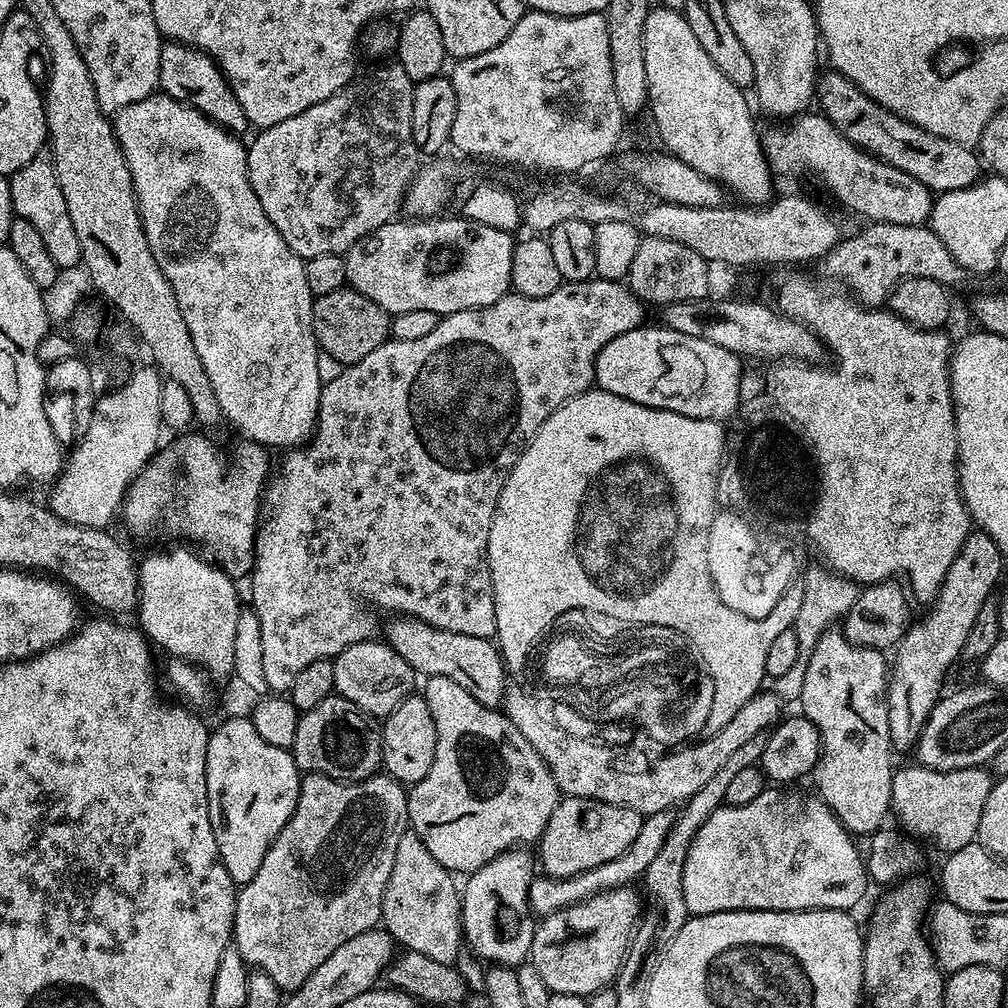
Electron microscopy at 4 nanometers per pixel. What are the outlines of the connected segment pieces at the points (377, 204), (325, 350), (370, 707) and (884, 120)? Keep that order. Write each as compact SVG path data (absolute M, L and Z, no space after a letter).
M392 62L389 68L376 68L365 76L357 75L352 83L330 94L330 98L318 102L318 106L310 106L310 110L302 110L302 114L294 114L294 118L286 118L286 122L278 122L278 126L261 128L255 135L252 144L247 145L248 177L250 186L254 186L254 194L258 194L258 202L262 202L262 210L266 210L266 218L274 222L274 230L282 234L286 246L290 246L294 255L304 260L314 258L318 254L334 254L335 252L343 254L350 246L354 246L358 238L378 230L378 226L389 223L401 211L404 196L417 174L418 149L414 142L414 82L406 74L406 70L400 68L399 63Z
M347 286L334 290L334 294L322 294L312 302L312 329L317 345L325 357L337 360L337 365L357 364L370 350L378 350L389 339L392 331L390 314L382 310L370 298L358 294Z
M375 639L363 640L346 650L339 652L332 660L334 666L334 692L343 700L350 701L355 708L360 708L373 718L389 716L407 696L413 695L412 688L418 684L418 674L386 642L376 644Z
M828 70L825 76L823 73L817 79L814 100L818 108L820 104L822 115L847 140L854 142L854 146L910 174L910 178L918 178L918 182L922 182L922 186L929 188L933 194L970 188L981 179L981 157L969 145L950 142L950 138L930 134L930 130L922 130L909 120L895 116L838 71Z

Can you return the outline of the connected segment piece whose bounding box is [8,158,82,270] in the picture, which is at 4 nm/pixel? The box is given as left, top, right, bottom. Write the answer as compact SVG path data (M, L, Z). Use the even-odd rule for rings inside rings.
M48 158L31 160L22 170L12 173L8 180L12 210L16 216L26 218L38 229L46 251L50 258L62 270L68 270L81 263L82 246L78 246L78 234L74 234L74 222L70 222L70 210L66 210L66 198L62 198L62 190L52 170L52 161Z

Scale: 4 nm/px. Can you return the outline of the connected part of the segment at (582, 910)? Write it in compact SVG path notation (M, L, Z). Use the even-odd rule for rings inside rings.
M625 886L611 888L608 892L599 892L582 902L550 913L537 923L530 963L538 970L542 982L546 982L550 991L558 994L578 994L587 998L598 990L609 987L619 977L642 915L642 896L634 889L635 887Z

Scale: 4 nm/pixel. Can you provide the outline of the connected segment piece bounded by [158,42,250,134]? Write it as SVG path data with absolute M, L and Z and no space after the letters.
M168 42L160 49L158 70L159 91L163 95L188 104L218 126L222 126L227 132L241 134L240 132L249 131L250 125L246 114L242 114L242 106L238 106L238 98L234 98L219 64L211 56L198 51L197 48L191 48L189 44Z

